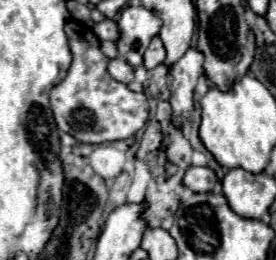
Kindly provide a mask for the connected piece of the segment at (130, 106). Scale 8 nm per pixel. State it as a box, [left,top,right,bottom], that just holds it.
[50,21,148,143]

